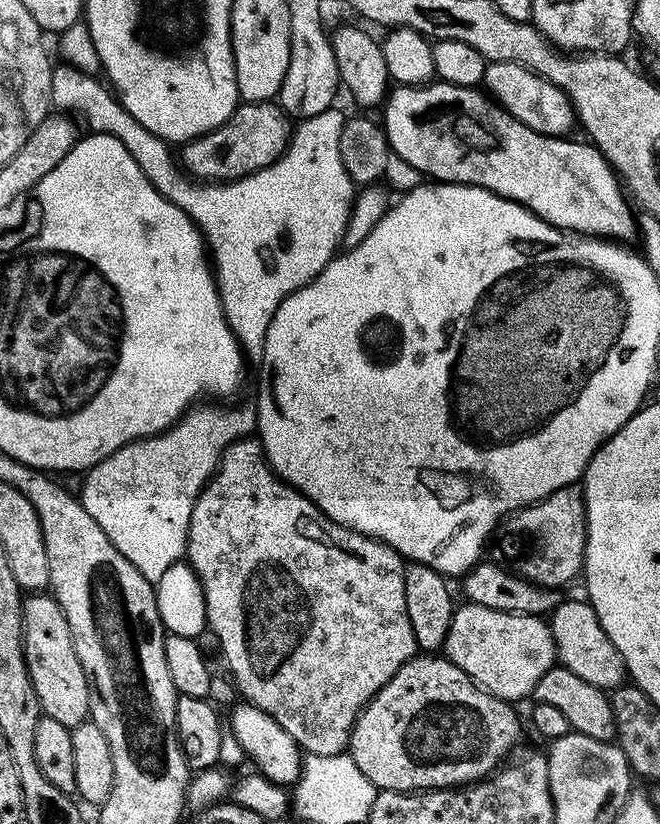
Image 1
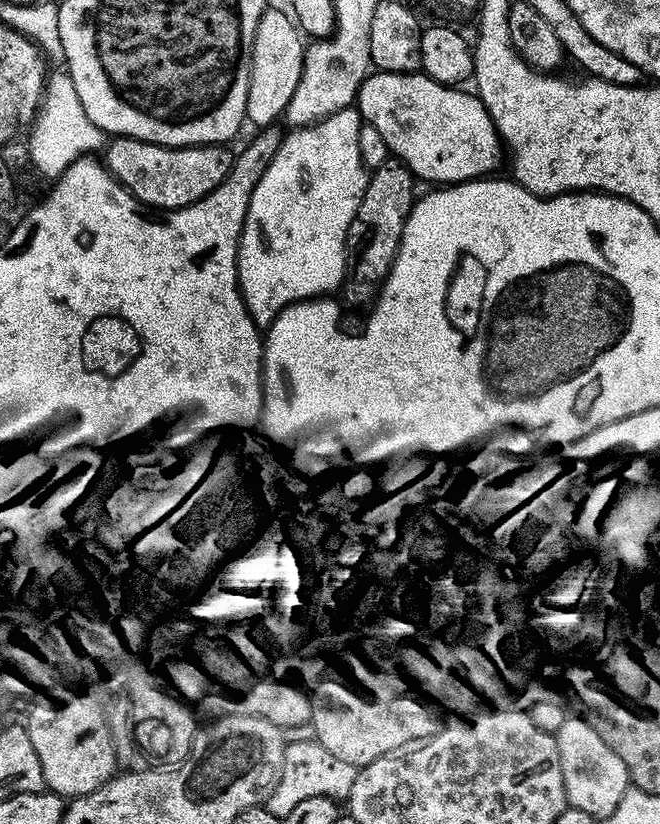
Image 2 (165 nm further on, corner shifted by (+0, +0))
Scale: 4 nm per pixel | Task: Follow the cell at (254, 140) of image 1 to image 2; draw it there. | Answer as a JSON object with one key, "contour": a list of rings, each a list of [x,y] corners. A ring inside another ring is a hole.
{"contour":[[[129,136],[107,141],[102,163],[111,176],[127,188],[141,204],[152,210],[185,208],[209,196],[228,177],[233,153],[219,144],[199,144],[189,148],[167,148],[154,142],[142,142]]]}

